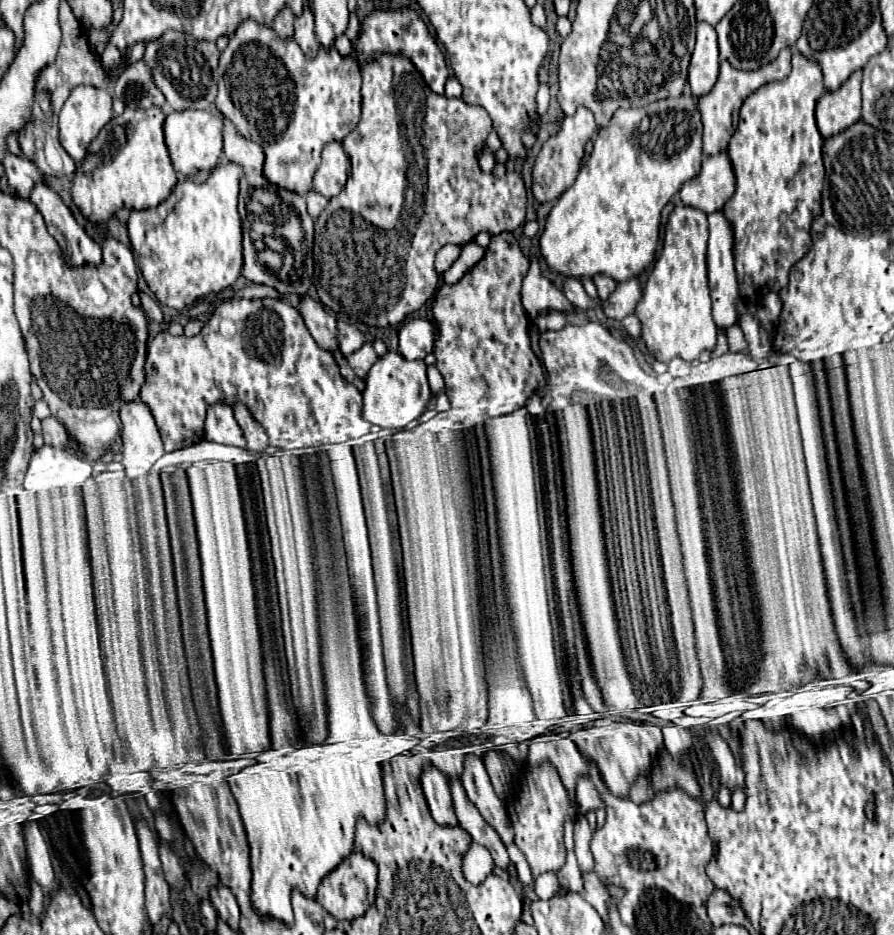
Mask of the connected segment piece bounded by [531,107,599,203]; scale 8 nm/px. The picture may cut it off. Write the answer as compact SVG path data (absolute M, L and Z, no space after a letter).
M577 107L575 115L573 117L565 117L559 131L555 135L551 135L537 159L535 159L535 167L533 167L533 197L535 201L539 203L547 203L547 201L553 201L557 199L565 189L569 189L573 183L575 183L575 177L581 169L581 161L583 161L583 155L585 155L585 143L593 137L593 133L597 131L599 127L595 125L595 119L593 119L593 113L587 109L587 107Z

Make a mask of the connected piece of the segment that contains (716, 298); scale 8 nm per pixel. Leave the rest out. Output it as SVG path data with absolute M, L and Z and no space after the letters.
M721 211L709 215L709 249L707 249L707 275L709 275L709 289L711 289L711 301L713 301L713 319L717 327L727 329L737 323L737 275L733 265L733 231L727 223L725 215Z

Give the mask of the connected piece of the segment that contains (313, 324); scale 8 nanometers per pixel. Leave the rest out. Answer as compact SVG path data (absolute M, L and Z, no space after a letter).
M303 295L297 303L297 309L309 329L309 333L313 335L313 339L323 345L323 349L335 353L335 317L331 317L329 313L325 313L325 309L315 301L311 299L309 295Z

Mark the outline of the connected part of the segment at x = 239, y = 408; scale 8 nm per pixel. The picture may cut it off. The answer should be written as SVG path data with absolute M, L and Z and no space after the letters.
M241 401L233 403L233 411L235 411L235 419L237 419L239 427L243 429L243 435L247 439L247 443L249 443L247 449L261 453L267 447L267 443L269 443L265 429L253 419L253 415L249 413L249 409Z

